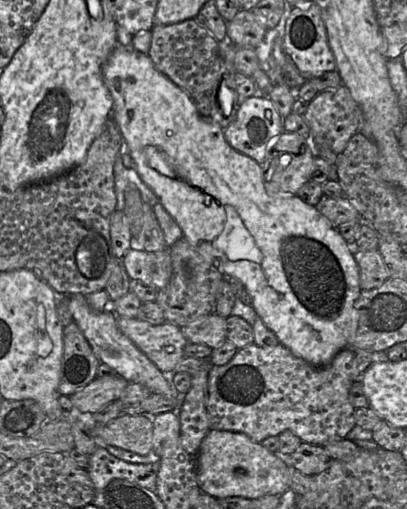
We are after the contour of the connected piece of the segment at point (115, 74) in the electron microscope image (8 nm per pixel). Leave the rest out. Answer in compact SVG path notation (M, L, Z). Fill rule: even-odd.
M117 46L104 63L102 74L113 99L112 117L120 127L124 146L127 147L127 152L132 157L139 176L180 226L184 238L206 259L212 261L224 275L232 275L242 282L252 298L252 307L257 316L275 333L280 344L288 348L295 356L314 366L328 365L338 352L349 347L359 326L359 313L355 303L362 289L360 287L360 270L353 255L353 248L347 244L338 230L328 222L317 207L306 204L296 194L272 196L268 193L261 165L232 148L226 141L224 129L211 118L202 117L197 111L193 99L158 71L147 54L140 53L131 47Z

